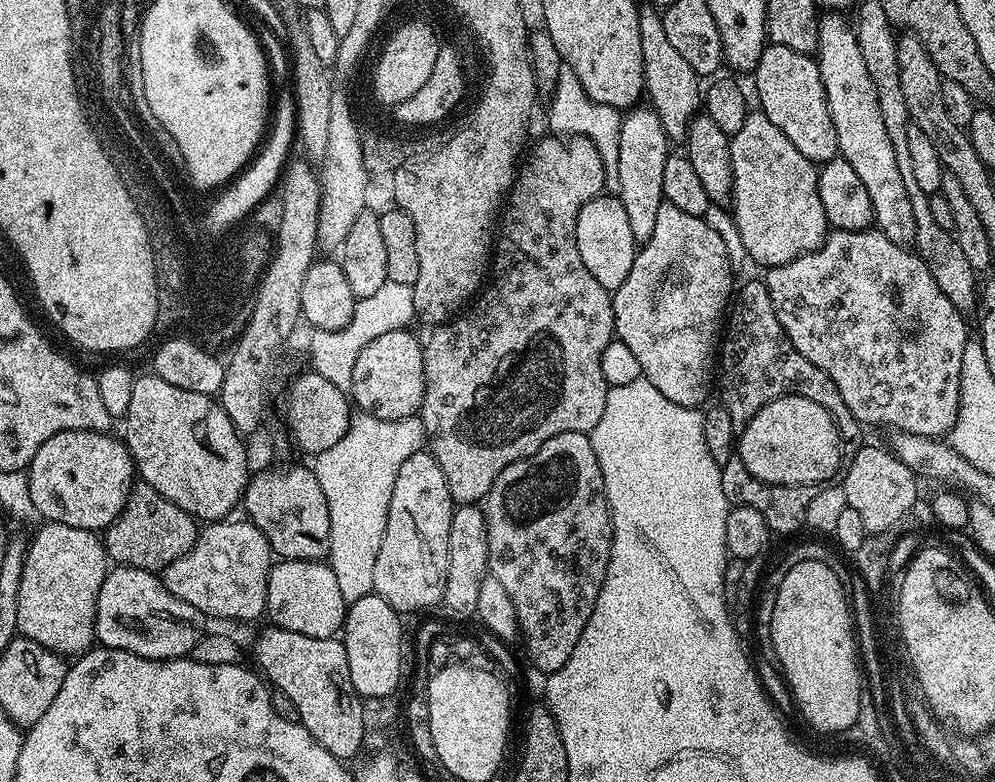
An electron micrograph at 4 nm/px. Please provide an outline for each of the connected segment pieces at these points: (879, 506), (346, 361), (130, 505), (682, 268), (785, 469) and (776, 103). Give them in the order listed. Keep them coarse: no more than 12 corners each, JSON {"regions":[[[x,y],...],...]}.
{"regions":[[[868,444],[842,485],[865,533],[894,526],[918,498],[916,473]],[[382,282],[342,330],[313,331],[311,371],[352,386],[374,338],[416,320],[414,290]],[[133,483],[103,533],[109,561],[163,573],[196,544],[198,521]],[[667,202],[612,293],[615,339],[680,406],[714,392],[734,269]],[[779,396],[736,452],[767,484],[818,486],[844,457],[837,419]],[[769,43],[759,111],[817,166],[837,159],[819,63]]]}

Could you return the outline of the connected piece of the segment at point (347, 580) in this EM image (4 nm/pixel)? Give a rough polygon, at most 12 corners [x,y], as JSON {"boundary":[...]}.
{"boundary":[[353,415],[314,458],[345,605],[373,595],[416,416]]}

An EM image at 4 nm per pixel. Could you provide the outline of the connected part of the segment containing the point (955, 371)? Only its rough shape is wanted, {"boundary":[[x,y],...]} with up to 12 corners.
{"boundary":[[829,231],[762,276],[864,424],[951,433],[965,313],[911,247]]}

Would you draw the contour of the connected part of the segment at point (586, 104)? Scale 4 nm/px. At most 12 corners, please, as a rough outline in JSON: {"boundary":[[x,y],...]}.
{"boundary":[[567,66],[550,93],[548,124],[584,136],[602,160],[604,192],[619,193],[621,109],[594,102]]}

